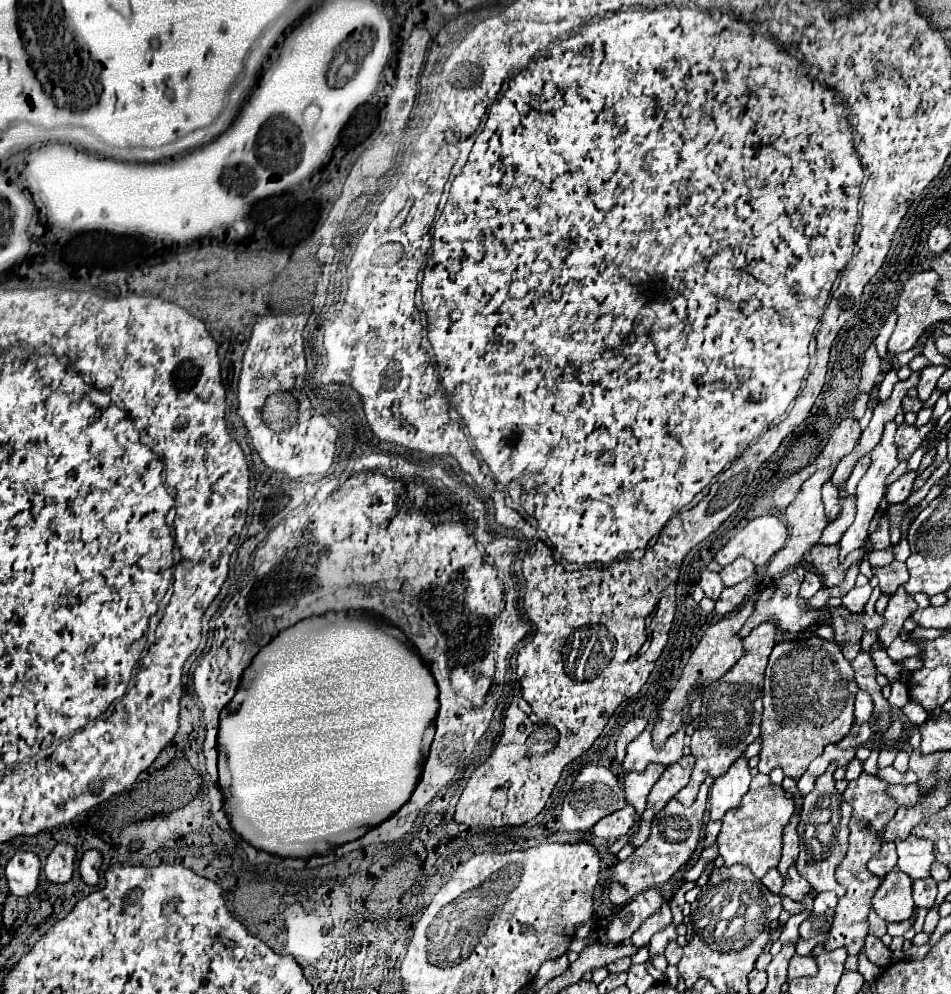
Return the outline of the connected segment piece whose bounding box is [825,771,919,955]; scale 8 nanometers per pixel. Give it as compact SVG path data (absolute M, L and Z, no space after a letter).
M865 771L855 779L849 781L845 793L845 801L853 807L851 821L849 821L849 849L845 859L839 865L839 883L847 889L845 897L839 899L837 911L833 917L833 925L829 929L829 939L825 941L825 949L837 949L837 947L847 947L851 955L857 955L859 949L865 943L867 937L867 913L871 911L871 897L881 885L881 877L873 875L867 869L867 861L875 857L881 849L881 833L887 827L887 823L893 819L899 807L913 807L919 801L919 789L917 785L891 785L877 775L867 775Z

